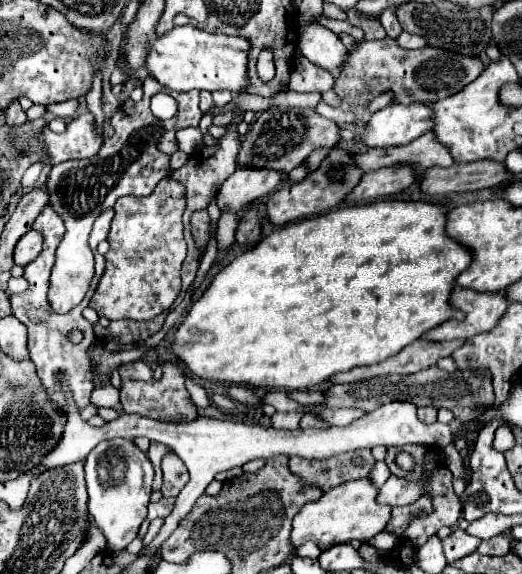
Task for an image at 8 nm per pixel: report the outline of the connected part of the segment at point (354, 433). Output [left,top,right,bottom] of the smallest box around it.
[43,384,453,556]

